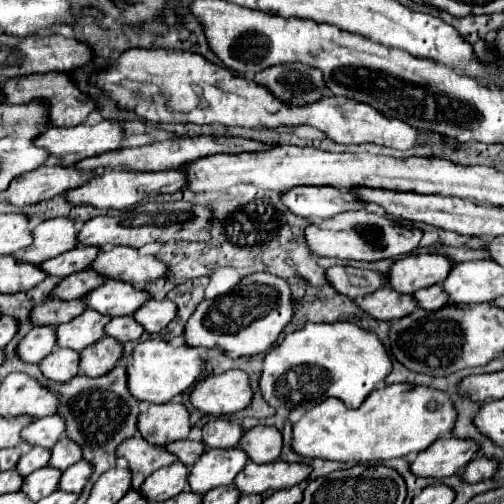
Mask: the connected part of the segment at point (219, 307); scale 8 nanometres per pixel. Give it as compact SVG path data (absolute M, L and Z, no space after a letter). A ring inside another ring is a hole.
M267 272L245 276L233 290L211 300L203 300L185 324L185 344L193 348L219 350L229 358L255 356L267 352L289 324L293 314L289 286L283 278Z

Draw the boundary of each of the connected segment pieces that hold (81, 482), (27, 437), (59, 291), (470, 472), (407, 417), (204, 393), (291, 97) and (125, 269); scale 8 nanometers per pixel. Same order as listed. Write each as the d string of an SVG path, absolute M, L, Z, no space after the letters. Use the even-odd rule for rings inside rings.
M79 460L73 466L69 466L67 470L63 470L61 480L59 480L59 490L69 492L69 494L79 494L83 490L83 486L87 484L91 476L91 466L87 466L87 462Z
M55 414L47 418L39 418L21 430L23 442L31 446L43 446L43 448L55 446L61 434L63 434L63 418Z
M81 270L75 274L65 276L49 294L49 298L59 298L59 300L77 300L87 294L87 290L93 290L95 286L101 286L103 278L97 274L91 274L91 270Z
M477 456L477 458L473 458L473 460L465 466L465 472L461 474L461 478L463 478L463 482L475 484L475 482L489 480L495 472L497 472L497 462L495 462L495 460Z
M391 384L377 392L355 410L345 408L337 398L325 398L293 424L291 448L303 458L323 458L337 462L373 462L417 454L431 446L441 434L451 432L455 408L445 392L433 388L413 388Z
M227 370L223 374L203 376L189 394L191 404L211 416L239 412L251 402L251 388L243 370Z
M301 62L279 64L261 70L255 74L253 82L265 86L277 100L291 106L305 106L325 98L323 72Z
M117 246L111 250L99 250L97 258L89 266L105 280L129 282L135 288L143 288L145 282L157 280L167 272L167 266L153 256L141 256L135 248Z

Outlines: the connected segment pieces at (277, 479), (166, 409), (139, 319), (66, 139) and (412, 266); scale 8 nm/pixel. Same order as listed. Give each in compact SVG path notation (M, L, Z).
M269 462L247 466L235 476L235 486L243 494L269 494L269 490L283 490L297 486L311 472L305 464L287 464L287 462Z
M155 404L139 414L137 426L141 436L153 446L167 446L169 442L187 438L191 424L189 412L183 404Z
M149 300L139 310L135 310L133 318L137 324L145 328L145 332L155 334L175 318L175 304L171 304L169 300L161 300L161 302Z
M101 120L95 126L79 124L71 128L51 126L35 138L35 146L47 150L59 166L73 166L75 162L119 148L121 128L115 120Z
M439 254L405 256L391 266L387 284L401 294L413 294L415 290L443 282L443 278L451 272L451 266L453 262Z

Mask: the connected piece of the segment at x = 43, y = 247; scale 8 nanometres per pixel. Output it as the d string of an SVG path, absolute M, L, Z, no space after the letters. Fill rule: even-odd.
M51 218L37 224L31 232L31 246L17 250L13 256L17 262L39 264L45 258L55 258L71 248L75 248L77 228L69 218Z

